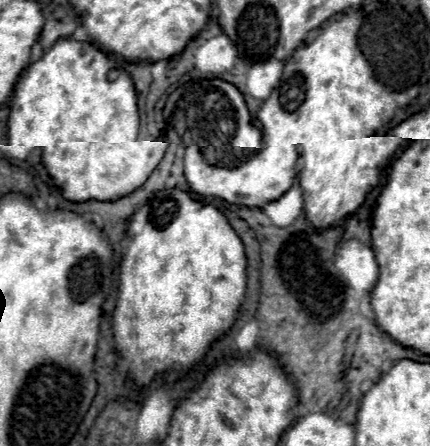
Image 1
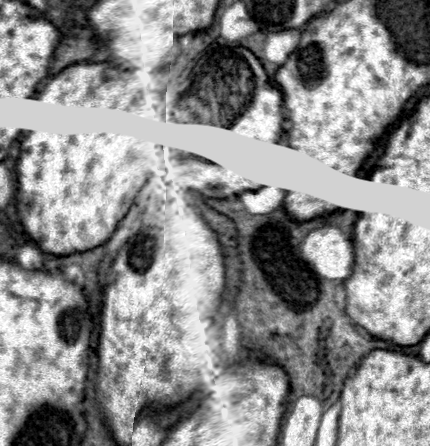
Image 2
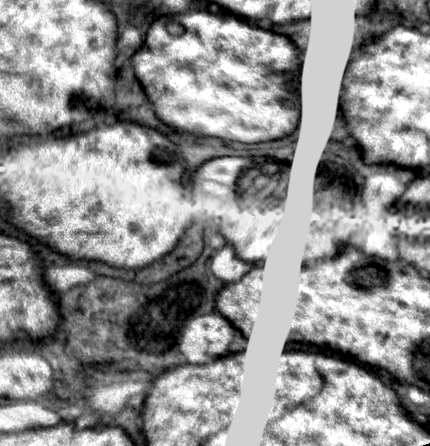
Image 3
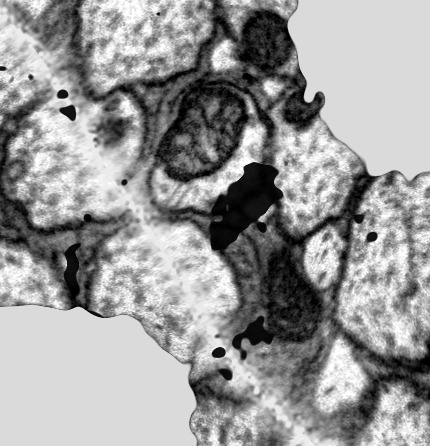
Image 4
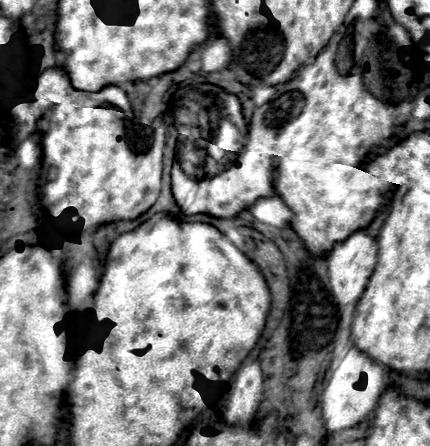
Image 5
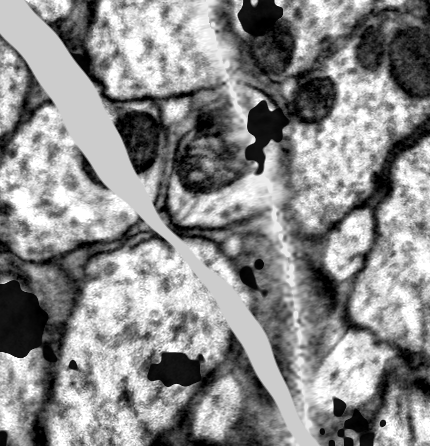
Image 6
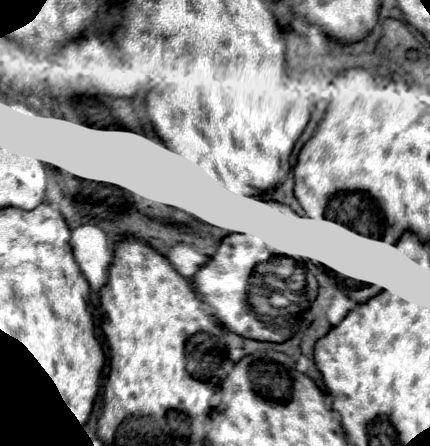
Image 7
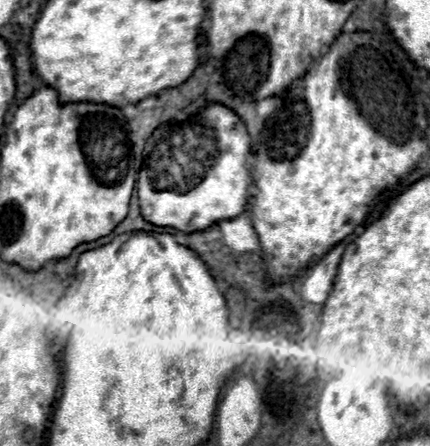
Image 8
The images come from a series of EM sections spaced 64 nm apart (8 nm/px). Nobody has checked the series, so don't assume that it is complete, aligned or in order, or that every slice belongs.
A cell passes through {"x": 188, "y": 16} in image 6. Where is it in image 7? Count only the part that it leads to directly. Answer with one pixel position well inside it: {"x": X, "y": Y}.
{"x": 386, "y": 370}

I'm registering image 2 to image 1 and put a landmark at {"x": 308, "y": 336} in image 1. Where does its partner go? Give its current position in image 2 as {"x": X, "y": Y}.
{"x": 289, "y": 316}

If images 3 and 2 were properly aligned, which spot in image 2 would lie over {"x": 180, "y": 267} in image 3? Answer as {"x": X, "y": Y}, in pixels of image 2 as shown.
{"x": 239, "y": 241}

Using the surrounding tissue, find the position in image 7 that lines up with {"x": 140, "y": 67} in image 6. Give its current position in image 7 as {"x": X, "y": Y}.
{"x": 389, "y": 328}

